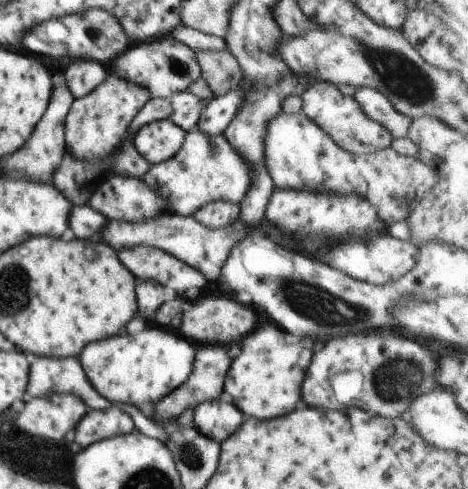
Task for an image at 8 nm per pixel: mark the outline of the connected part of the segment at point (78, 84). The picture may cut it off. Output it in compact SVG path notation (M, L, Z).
M71 60L64 70L68 90L75 99L84 98L96 90L106 76L108 67L93 60Z

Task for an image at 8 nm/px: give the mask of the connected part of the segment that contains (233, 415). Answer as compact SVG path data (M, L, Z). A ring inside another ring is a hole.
M227 397L202 402L194 408L194 424L198 432L220 444L226 442L245 419L243 412Z

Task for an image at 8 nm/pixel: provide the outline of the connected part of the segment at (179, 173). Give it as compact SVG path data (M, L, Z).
M194 128L186 131L182 148L170 160L150 165L140 180L144 180L166 200L168 215L187 217L193 216L194 212L210 202L224 201L241 205L252 186L252 166L230 146L224 135L208 136Z

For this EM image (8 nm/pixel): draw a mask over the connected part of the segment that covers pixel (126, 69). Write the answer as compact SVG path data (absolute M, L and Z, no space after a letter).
M172 37L132 44L128 50L117 56L109 69L120 78L145 88L154 98L168 98L172 94L188 91L188 86L202 76L196 52Z

